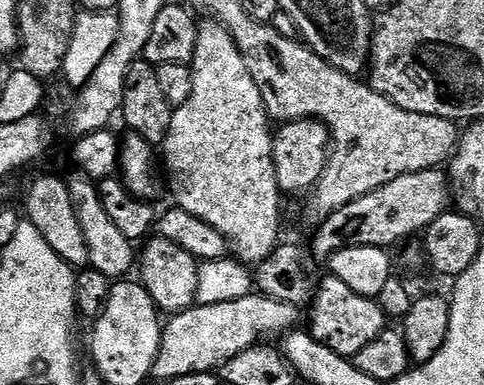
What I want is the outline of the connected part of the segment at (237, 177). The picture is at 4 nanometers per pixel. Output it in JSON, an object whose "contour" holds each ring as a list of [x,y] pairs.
{"contour":[[[212,18],[200,21],[192,62],[193,85],[191,98],[173,110],[171,130],[163,145],[165,172],[173,191],[176,207],[203,218],[207,226],[215,226],[226,238],[232,255],[241,264],[256,266],[263,262],[279,245],[281,236],[281,199],[283,193],[275,178],[273,165],[273,132],[271,117],[259,88],[243,62],[239,46],[228,30]]]}

